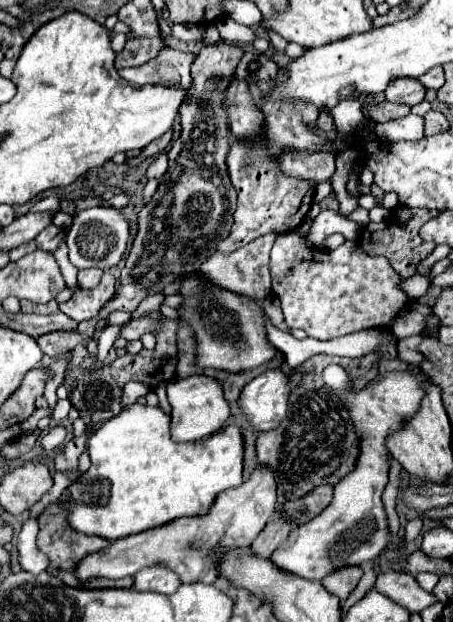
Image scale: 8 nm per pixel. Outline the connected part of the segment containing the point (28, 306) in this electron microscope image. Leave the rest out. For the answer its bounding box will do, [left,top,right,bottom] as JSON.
[21,299,59,315]

